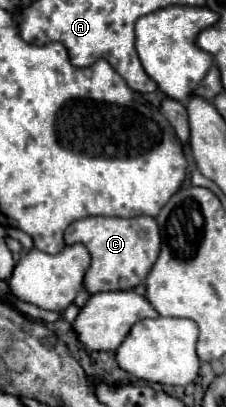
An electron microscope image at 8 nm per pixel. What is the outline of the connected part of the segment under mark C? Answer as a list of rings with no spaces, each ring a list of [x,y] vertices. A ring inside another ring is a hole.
[[[86,217],[68,225],[64,235],[66,245],[82,243],[92,255],[92,265],[84,277],[88,293],[98,291],[126,291],[140,285],[152,269],[160,253],[160,231],[154,217]]]

